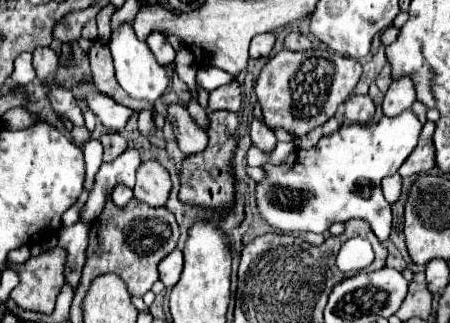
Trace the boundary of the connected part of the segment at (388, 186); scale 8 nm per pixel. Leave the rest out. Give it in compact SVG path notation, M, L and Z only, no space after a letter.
M396 173L396 175L390 175L390 177L382 179L382 191L384 191L384 197L390 203L396 203L402 195L402 177Z

